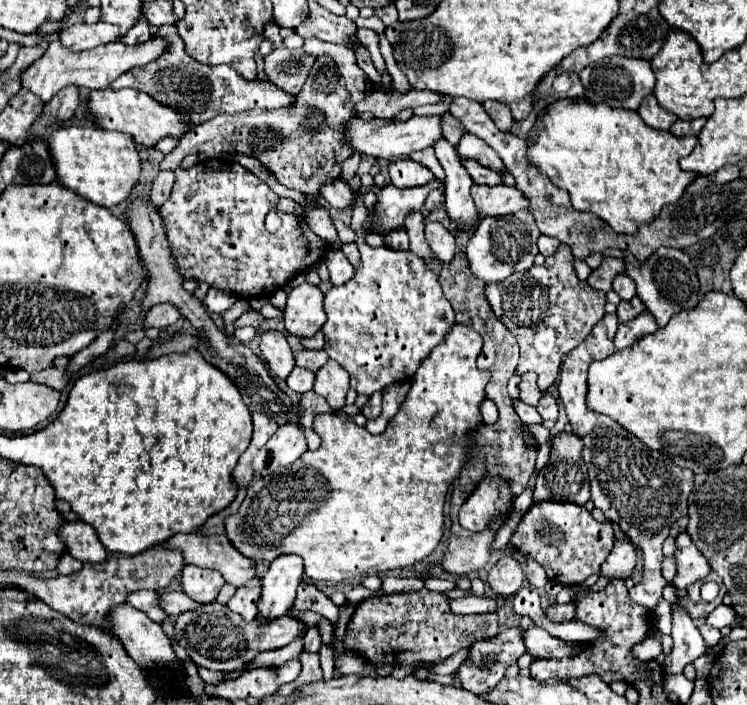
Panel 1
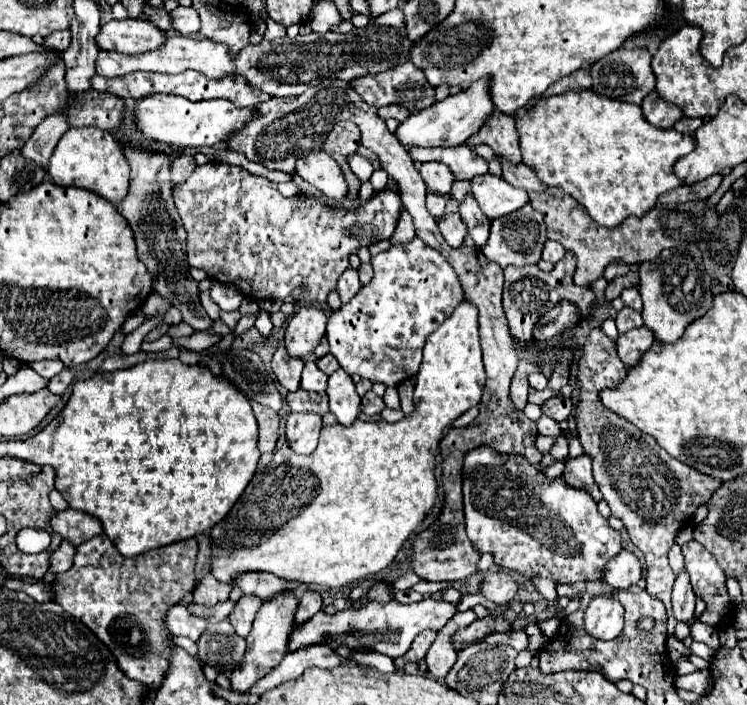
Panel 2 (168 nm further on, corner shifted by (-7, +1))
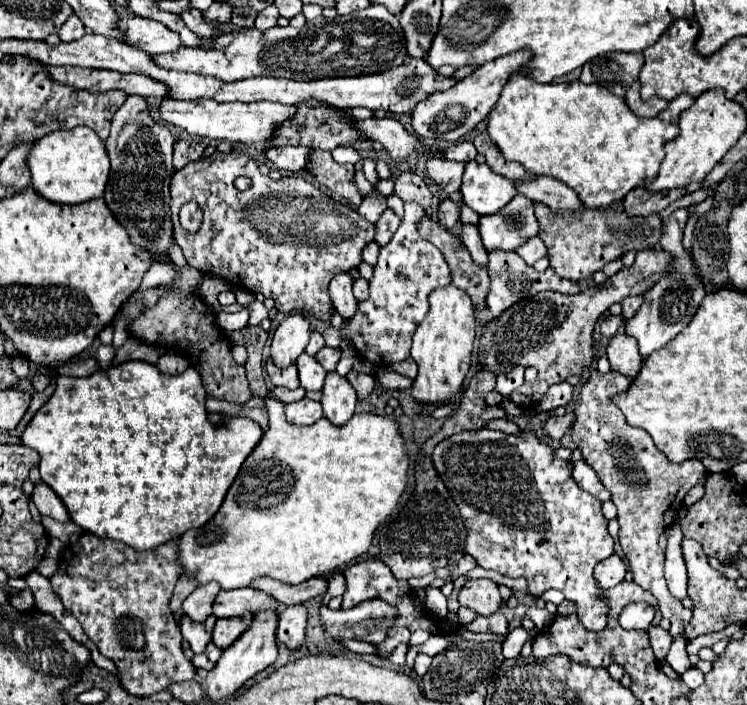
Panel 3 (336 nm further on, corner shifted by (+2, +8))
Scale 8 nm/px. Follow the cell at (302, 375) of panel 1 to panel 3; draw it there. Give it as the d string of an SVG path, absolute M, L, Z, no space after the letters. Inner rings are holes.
M301 354L297 358L297 368L299 368L301 386L305 390L321 390L323 388L323 380L325 380L327 372L323 370L323 366L313 356Z

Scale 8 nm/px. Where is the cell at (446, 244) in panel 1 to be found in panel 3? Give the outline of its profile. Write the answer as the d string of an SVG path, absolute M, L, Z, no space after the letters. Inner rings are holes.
M443 200L439 204L439 210L437 210L437 218L439 218L439 224L445 226L445 228L453 228L457 222L459 222L459 206L451 200Z

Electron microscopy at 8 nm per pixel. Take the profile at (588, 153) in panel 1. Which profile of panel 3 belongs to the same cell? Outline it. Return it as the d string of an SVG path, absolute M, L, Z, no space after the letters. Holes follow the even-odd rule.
M513 74L513 76L509 78L509 82L505 84L505 88L503 88L503 92L501 92L501 96L499 96L499 100L497 100L497 104L495 104L495 108L493 108L491 114L489 114L487 132L489 132L489 136L493 138L493 142L499 146L499 150L503 152L503 156L505 156L507 160L513 160L513 162L523 164L525 170L529 170L529 172L535 174L535 176L553 176L553 178L565 182L569 188L573 188L573 190L577 192L577 196L581 198L581 202L585 202L585 208L607 208L607 206L611 206L611 204L623 200L625 194L627 194L629 190L635 190L635 188L639 188L639 186L645 186L645 184L653 182L653 178L657 178L659 164L661 164L661 160L663 160L663 156L665 156L663 146L665 146L667 142L671 142L673 138L677 138L679 128L677 128L675 124L665 124L665 122L661 122L659 118L637 118L637 116L629 110L629 106L625 104L623 98L611 94L609 90L605 90L605 88L601 88L601 86L597 86L597 84L583 84L583 82L579 82L579 80L575 80L575 82L561 82L561 84L539 84L539 82L531 80L531 78L525 76L525 74Z

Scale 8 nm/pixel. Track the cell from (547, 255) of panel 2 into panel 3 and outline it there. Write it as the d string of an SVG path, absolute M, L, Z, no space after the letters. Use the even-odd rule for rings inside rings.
M535 236L535 238L531 238L529 242L525 242L523 246L519 246L517 250L515 250L529 266L533 266L539 258L543 258L545 254L547 254L547 250L545 250L545 244L541 242L541 238L539 236Z

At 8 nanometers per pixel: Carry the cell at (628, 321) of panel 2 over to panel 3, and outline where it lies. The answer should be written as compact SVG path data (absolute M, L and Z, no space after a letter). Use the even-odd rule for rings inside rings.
M607 316L607 318L601 322L601 334L603 334L605 338L613 338L613 336L617 334L621 322L623 322L623 316Z

